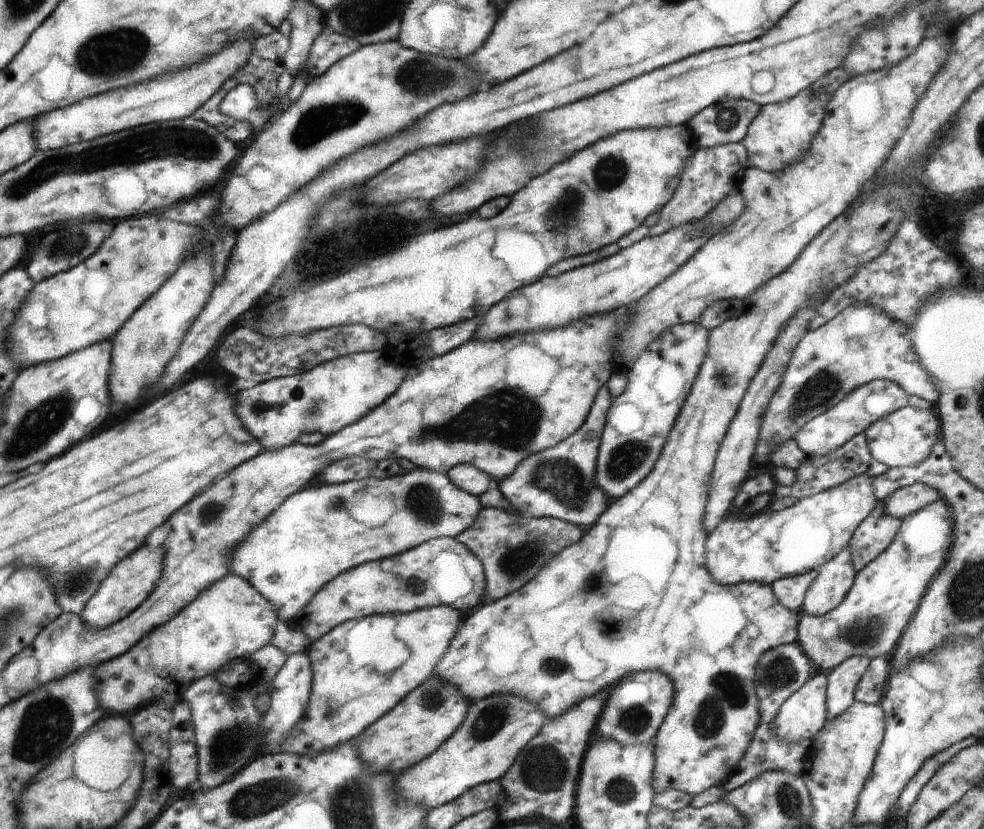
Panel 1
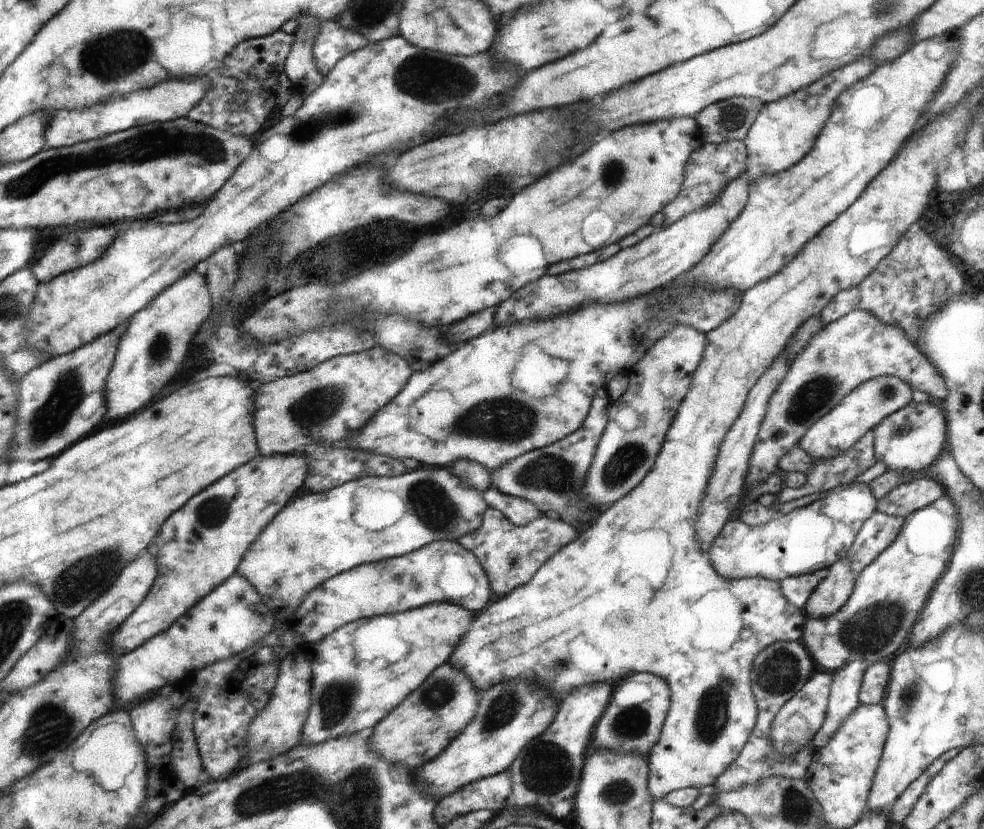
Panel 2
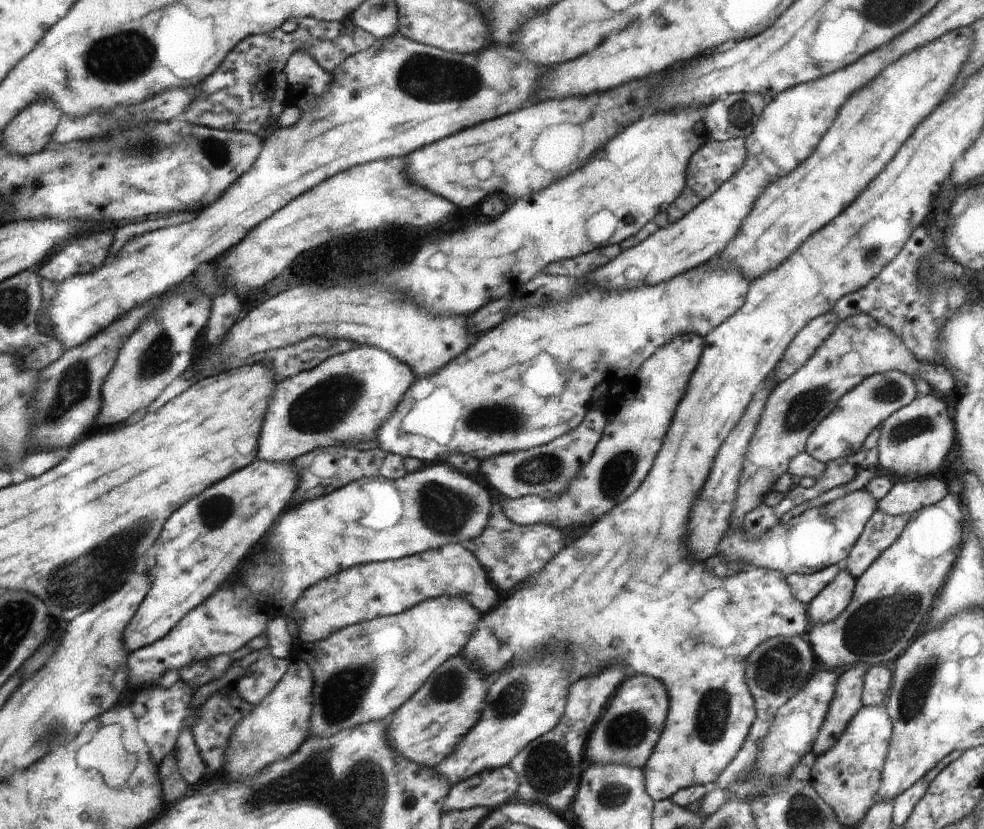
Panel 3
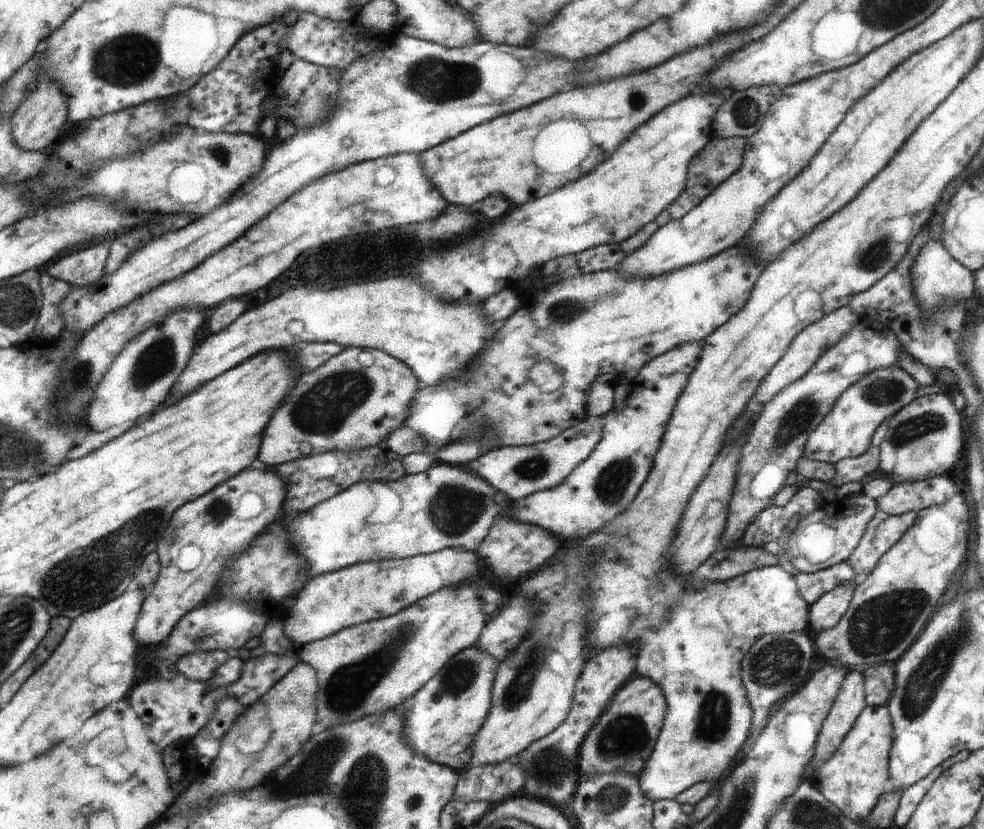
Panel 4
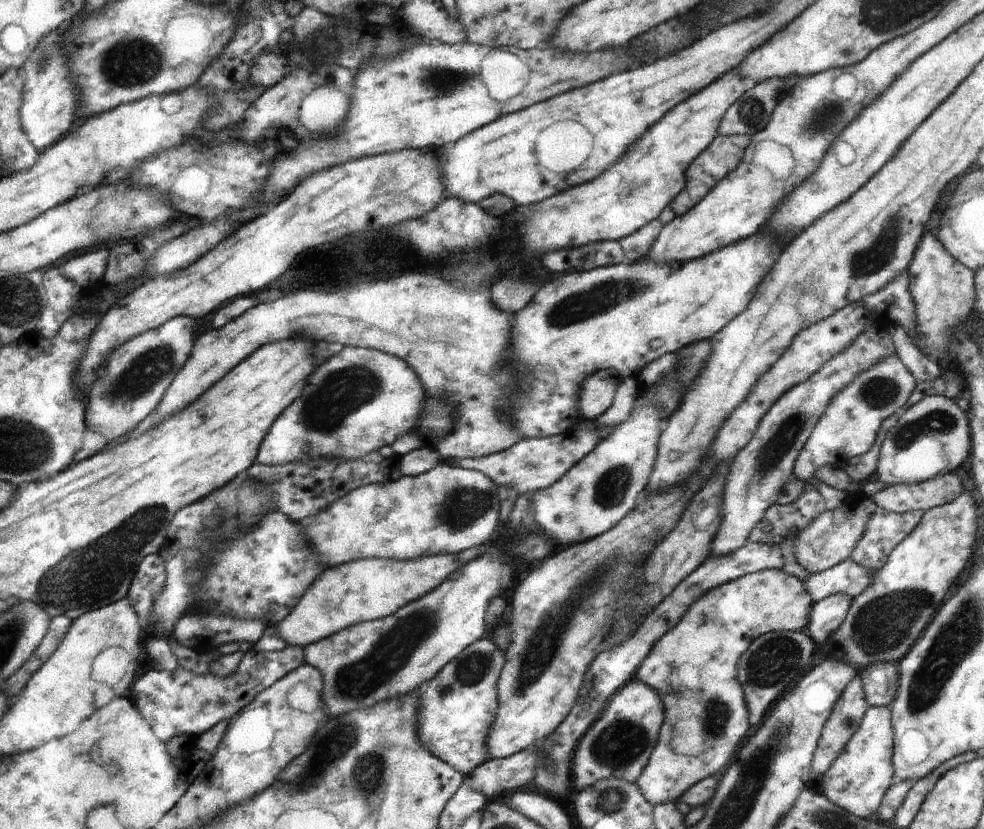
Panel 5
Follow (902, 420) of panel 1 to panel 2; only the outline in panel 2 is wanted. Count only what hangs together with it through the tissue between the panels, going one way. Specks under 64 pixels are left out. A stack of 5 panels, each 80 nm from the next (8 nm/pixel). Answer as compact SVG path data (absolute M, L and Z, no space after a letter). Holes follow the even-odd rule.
M910 401L904 408L883 418L873 429L876 460L884 462L893 471L918 473L929 468L948 448L949 430L945 412L938 402Z

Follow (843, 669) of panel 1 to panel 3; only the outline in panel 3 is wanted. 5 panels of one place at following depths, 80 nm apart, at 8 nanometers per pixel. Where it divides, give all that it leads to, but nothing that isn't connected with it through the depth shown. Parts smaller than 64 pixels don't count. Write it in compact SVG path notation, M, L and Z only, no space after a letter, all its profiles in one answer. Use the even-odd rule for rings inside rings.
M860 663L838 677L834 698L811 750L816 756L828 752L836 744L847 724L863 707L863 678L868 668Z

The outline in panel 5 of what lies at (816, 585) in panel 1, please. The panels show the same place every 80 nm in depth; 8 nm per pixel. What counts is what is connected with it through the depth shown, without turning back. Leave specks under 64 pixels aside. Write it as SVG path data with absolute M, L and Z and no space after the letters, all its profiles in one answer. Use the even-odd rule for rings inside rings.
M836 593L813 603L807 627L814 642L827 641L836 632L849 613L851 600L845 594Z

